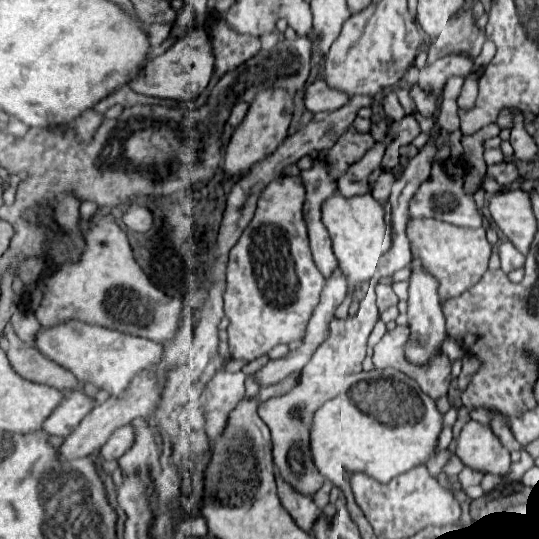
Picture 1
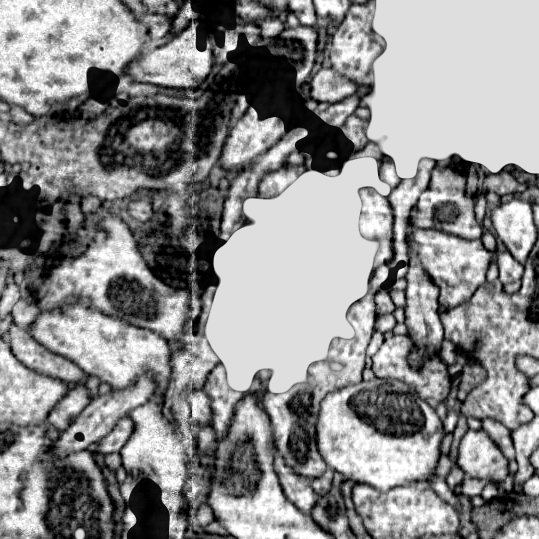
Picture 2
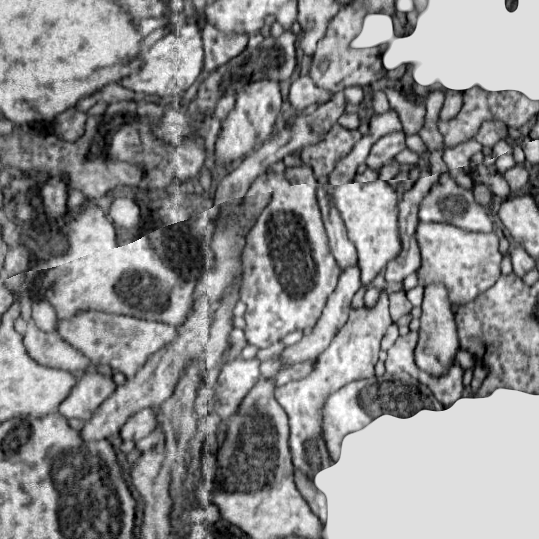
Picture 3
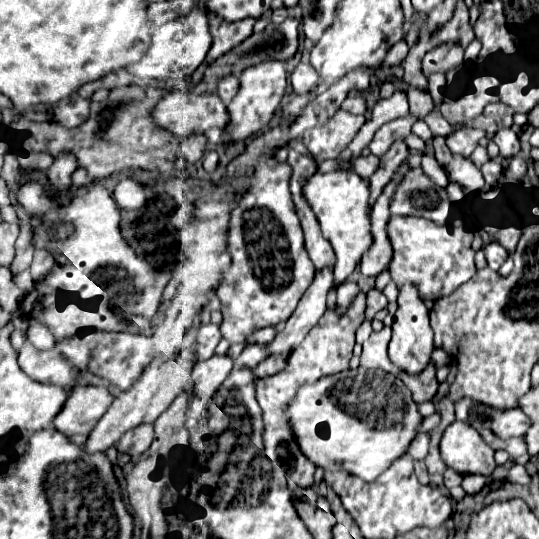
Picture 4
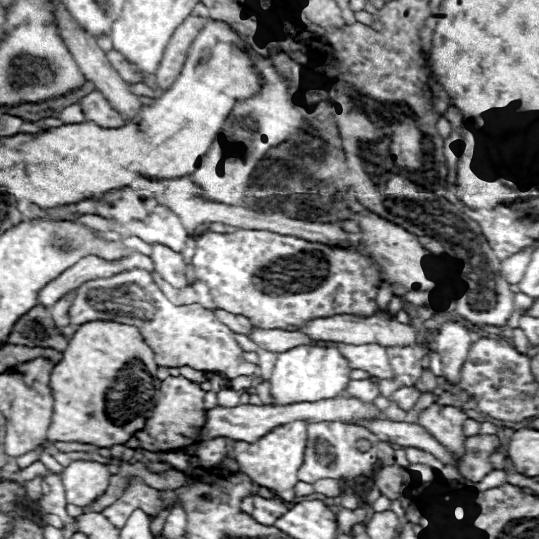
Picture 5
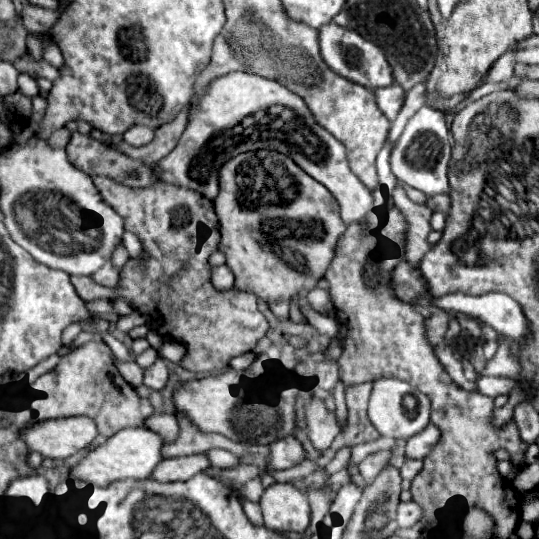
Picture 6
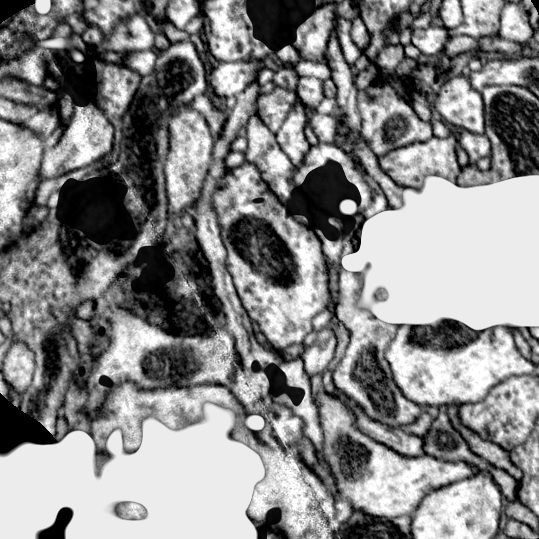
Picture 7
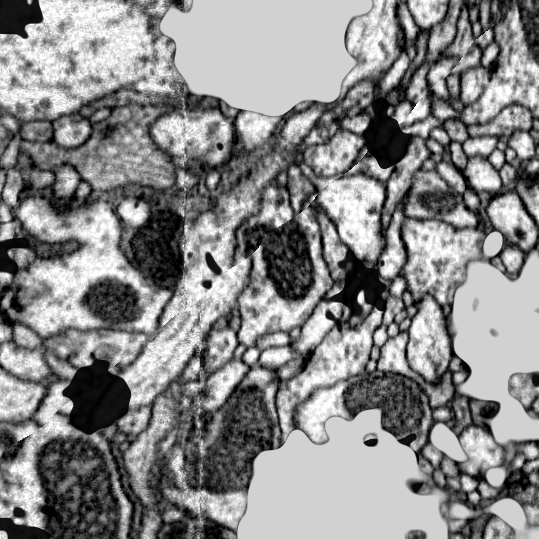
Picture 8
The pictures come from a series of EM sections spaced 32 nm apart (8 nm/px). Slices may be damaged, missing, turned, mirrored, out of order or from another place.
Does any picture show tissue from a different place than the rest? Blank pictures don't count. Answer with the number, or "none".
6

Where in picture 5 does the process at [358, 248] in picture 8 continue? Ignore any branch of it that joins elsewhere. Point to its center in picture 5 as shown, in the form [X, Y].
[307, 373]

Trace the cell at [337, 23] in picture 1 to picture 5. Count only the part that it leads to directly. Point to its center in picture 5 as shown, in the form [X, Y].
[536, 331]

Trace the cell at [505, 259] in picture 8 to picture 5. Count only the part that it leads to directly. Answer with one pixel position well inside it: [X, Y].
[266, 512]

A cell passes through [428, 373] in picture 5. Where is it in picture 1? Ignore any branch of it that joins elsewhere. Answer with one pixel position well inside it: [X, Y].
[379, 129]

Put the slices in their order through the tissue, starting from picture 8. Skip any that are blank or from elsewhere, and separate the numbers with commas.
8, 4, 3, 1, 2, 7, 5

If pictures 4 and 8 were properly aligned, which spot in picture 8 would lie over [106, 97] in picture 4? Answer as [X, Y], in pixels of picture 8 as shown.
[108, 115]

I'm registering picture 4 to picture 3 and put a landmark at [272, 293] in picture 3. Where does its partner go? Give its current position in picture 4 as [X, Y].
[247, 287]

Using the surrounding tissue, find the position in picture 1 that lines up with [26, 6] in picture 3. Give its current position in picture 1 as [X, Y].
[39, 11]

